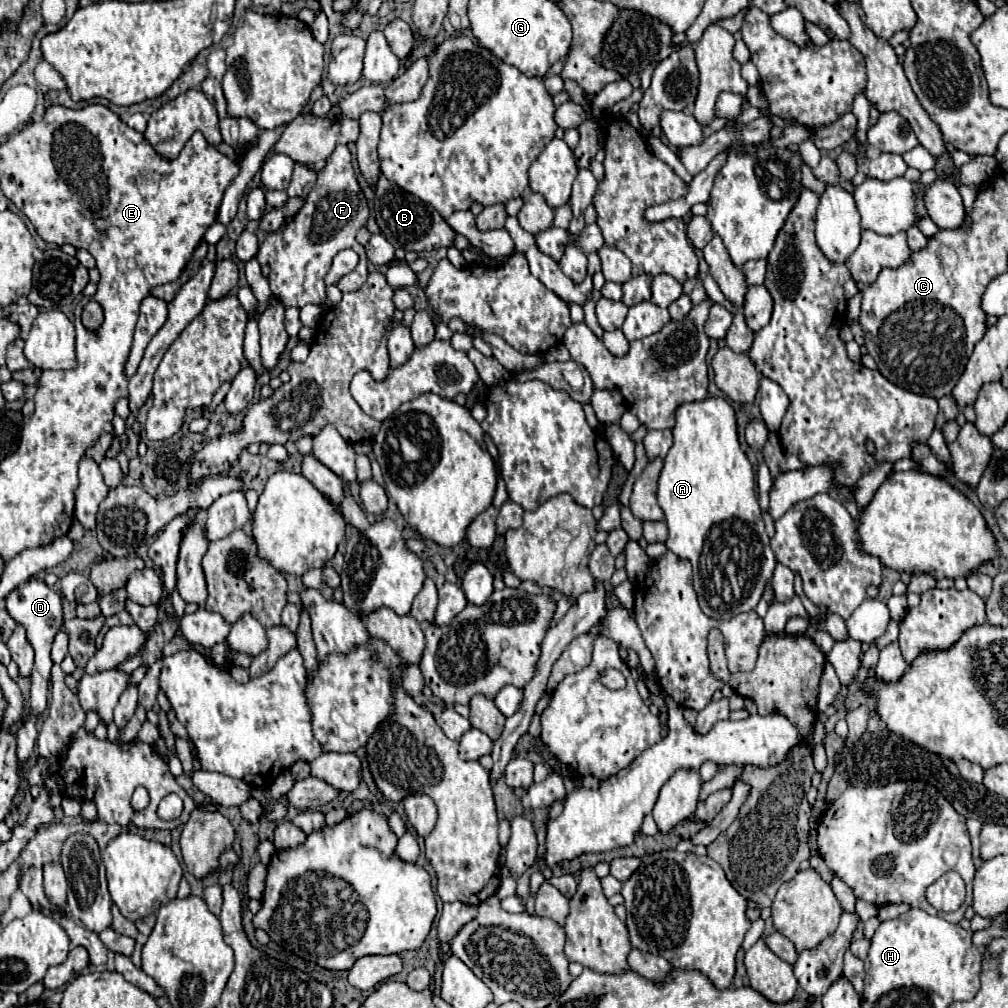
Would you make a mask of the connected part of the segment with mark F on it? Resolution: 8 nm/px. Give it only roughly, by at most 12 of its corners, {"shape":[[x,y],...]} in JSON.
{"shape":[[336,145],[296,219],[268,233],[256,259],[288,307],[324,305],[340,249],[368,277],[356,233],[368,205],[352,155]]}

